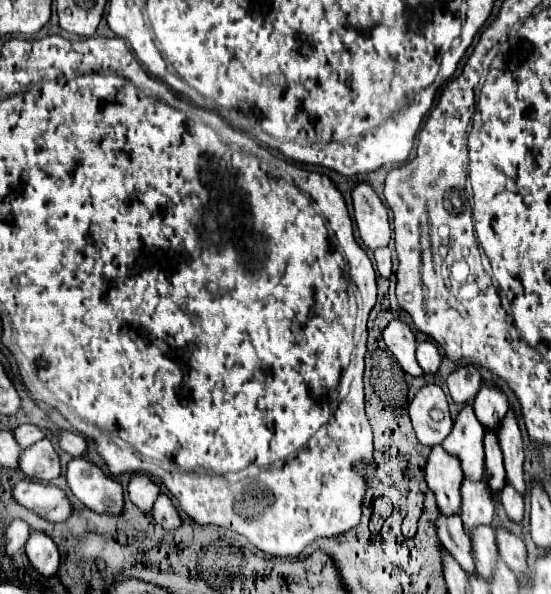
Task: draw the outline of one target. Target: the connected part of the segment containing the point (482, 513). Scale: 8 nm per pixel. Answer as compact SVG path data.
M463 479L461 483L461 519L467 527L467 533L475 529L475 525L491 525L493 521L493 499L489 495L489 487L485 481Z

